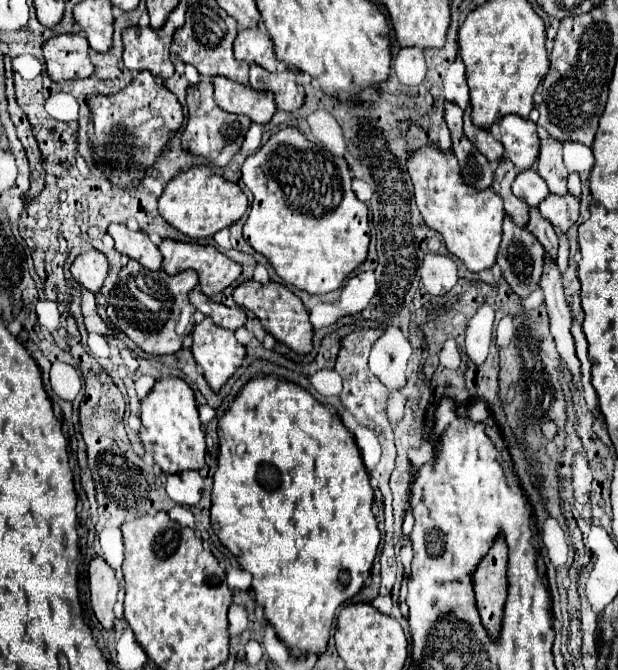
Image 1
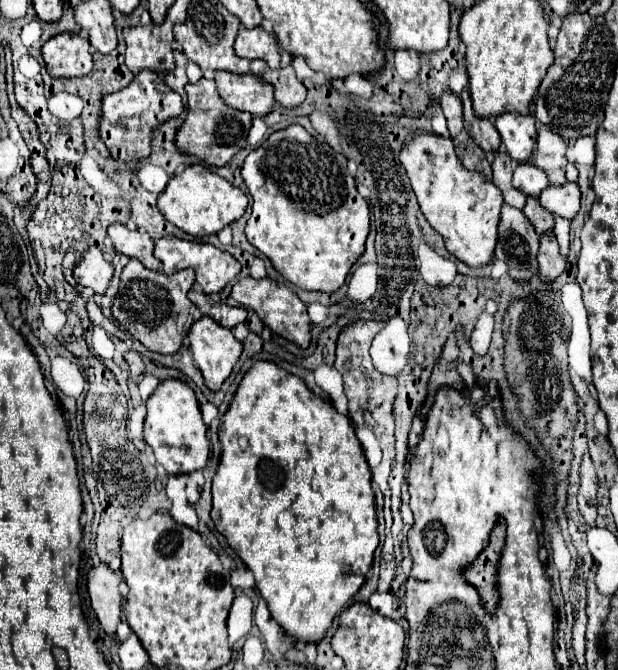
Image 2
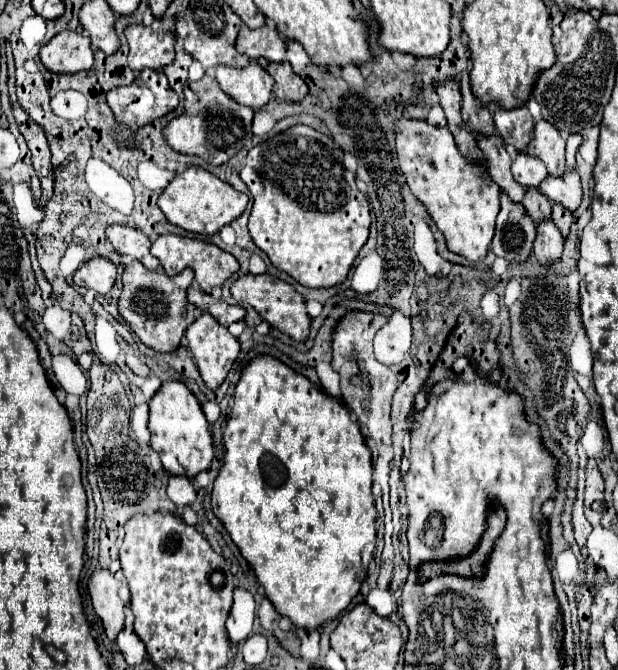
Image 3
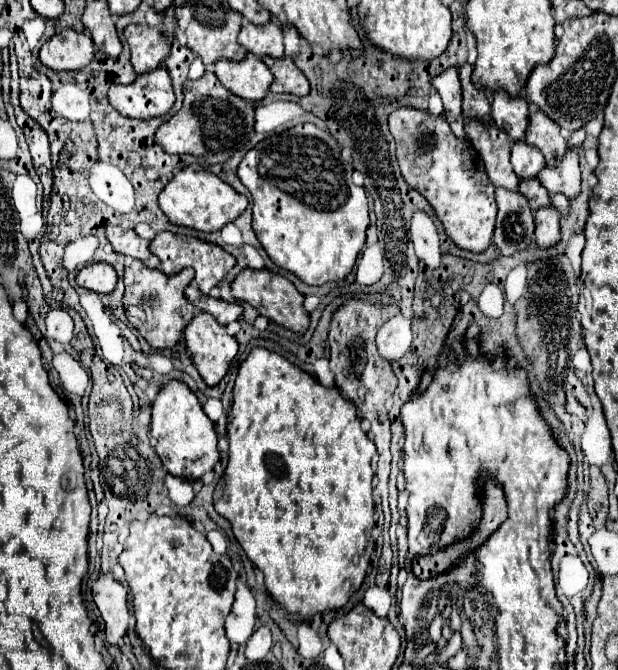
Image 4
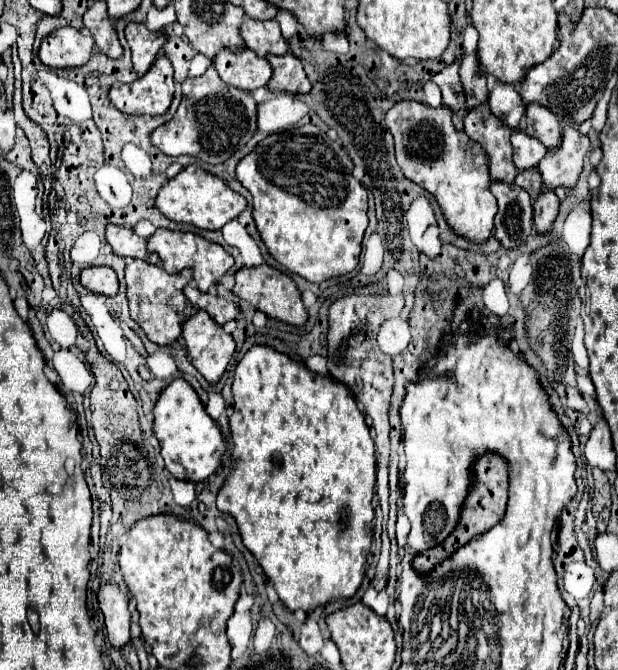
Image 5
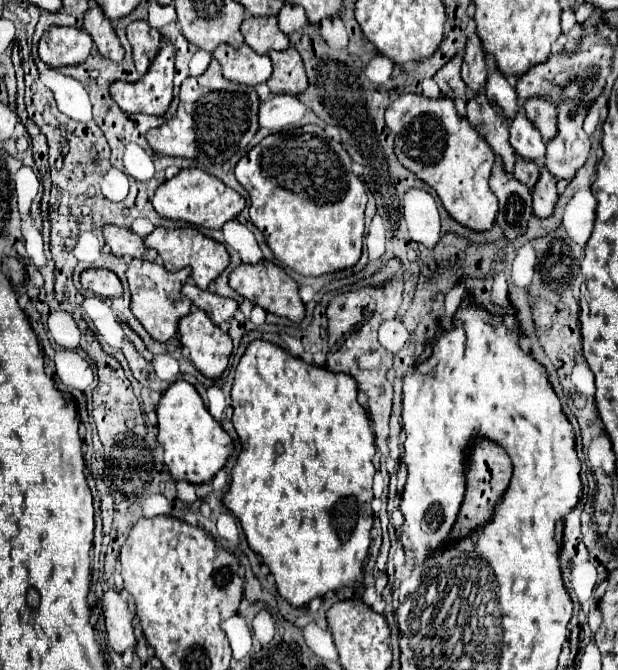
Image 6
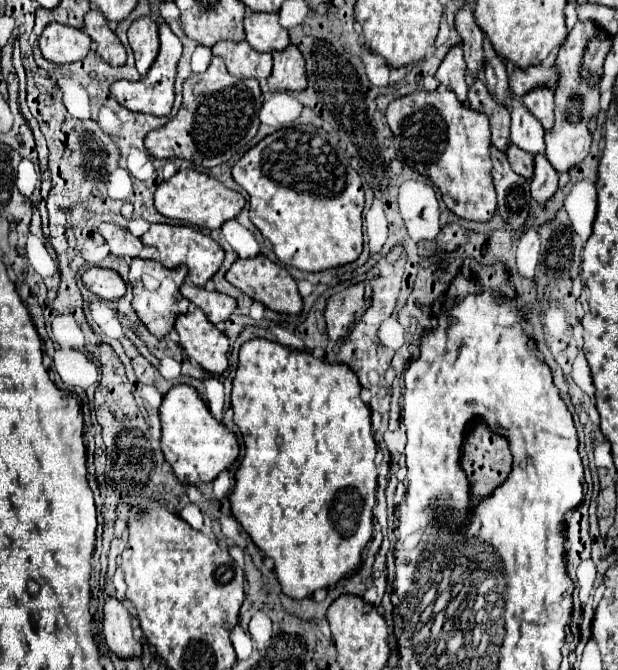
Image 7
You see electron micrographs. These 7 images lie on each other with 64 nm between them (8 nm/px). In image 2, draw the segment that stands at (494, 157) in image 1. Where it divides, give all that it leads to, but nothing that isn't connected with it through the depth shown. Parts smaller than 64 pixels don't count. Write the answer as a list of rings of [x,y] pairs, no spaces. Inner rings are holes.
[[[464,90],[462,92],[462,102],[464,102],[464,126],[466,132],[472,136],[472,140],[476,140],[476,144],[486,152],[498,152],[500,150],[500,134],[494,128],[494,124],[486,118],[478,118],[472,110],[472,100],[470,100],[470,92]]]

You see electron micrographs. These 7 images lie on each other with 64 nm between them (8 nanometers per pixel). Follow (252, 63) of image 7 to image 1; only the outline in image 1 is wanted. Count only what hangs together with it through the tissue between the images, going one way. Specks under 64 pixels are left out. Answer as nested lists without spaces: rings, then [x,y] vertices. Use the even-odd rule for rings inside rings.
[[[216,76],[214,84],[214,100],[216,104],[230,114],[248,116],[254,124],[268,124],[276,112],[272,92],[254,92],[250,86],[242,86],[228,78]]]

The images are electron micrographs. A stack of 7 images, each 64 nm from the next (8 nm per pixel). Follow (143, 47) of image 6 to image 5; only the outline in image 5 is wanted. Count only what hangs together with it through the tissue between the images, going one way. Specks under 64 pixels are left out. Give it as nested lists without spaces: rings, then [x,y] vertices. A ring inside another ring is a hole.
[[[128,24],[124,32],[132,50],[134,70],[138,76],[144,76],[162,52],[168,36],[164,36],[164,32],[150,32],[144,24]]]

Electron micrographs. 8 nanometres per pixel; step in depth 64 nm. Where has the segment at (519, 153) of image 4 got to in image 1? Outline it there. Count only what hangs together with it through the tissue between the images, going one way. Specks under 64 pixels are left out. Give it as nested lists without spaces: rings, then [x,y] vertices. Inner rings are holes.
[[[526,170],[520,172],[512,184],[512,192],[514,196],[518,196],[520,200],[524,200],[530,208],[538,208],[540,200],[544,200],[544,196],[550,194],[548,186],[544,184],[544,180],[534,172],[534,170]]]

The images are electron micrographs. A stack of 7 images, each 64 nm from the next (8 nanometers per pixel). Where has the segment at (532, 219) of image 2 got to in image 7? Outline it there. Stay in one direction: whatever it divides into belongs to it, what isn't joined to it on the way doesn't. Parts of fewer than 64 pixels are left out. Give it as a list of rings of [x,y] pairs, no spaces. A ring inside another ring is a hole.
[[[514,144],[508,146],[506,150],[508,162],[512,166],[512,170],[520,176],[524,176],[526,180],[532,180],[532,172],[534,172],[534,156],[530,156],[528,152],[522,152],[520,148],[516,148]]]

